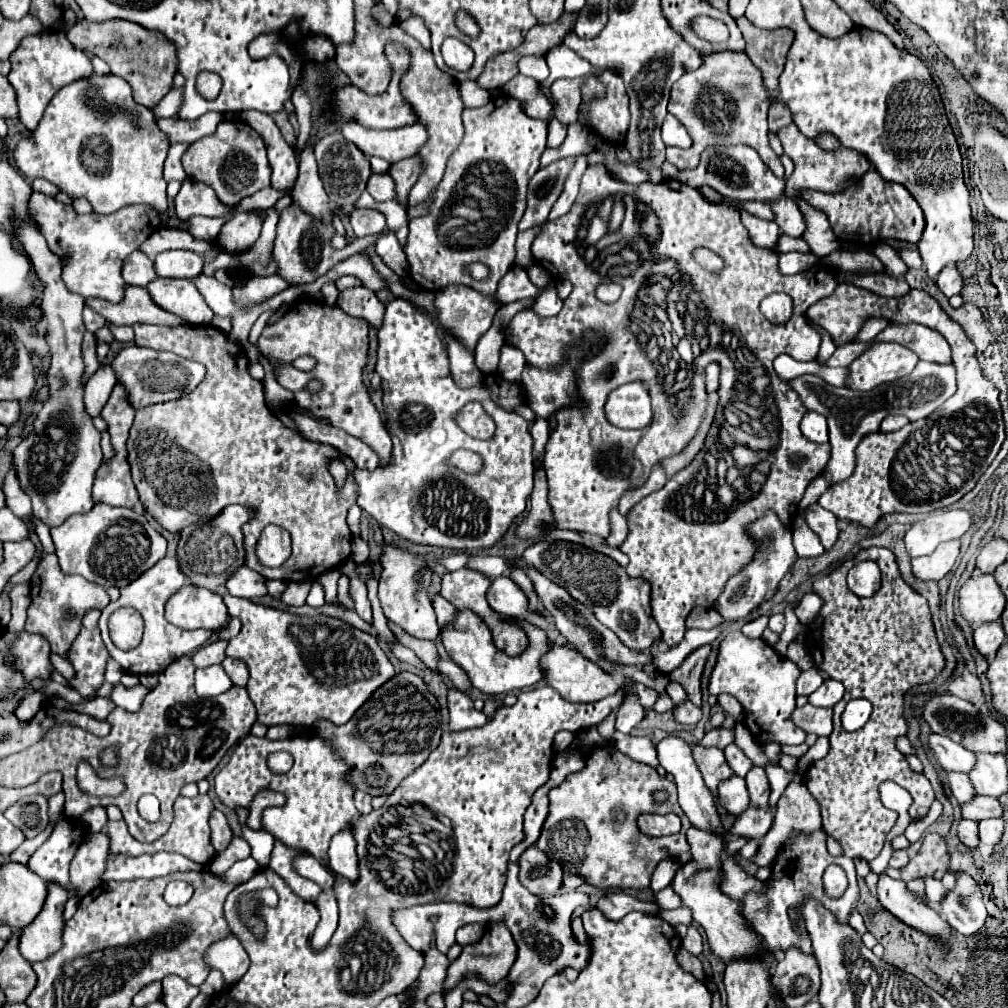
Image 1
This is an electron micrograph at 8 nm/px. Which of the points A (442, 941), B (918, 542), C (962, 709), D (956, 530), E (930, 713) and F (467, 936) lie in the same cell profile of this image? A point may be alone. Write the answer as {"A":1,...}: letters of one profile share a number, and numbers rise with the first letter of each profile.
{"A":1,"B":2,"C":3,"D":2,"E":3,"F":4}

